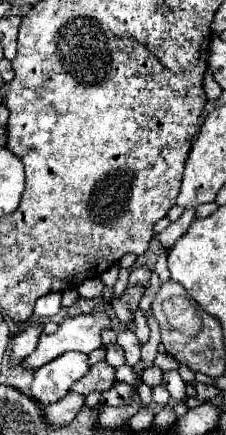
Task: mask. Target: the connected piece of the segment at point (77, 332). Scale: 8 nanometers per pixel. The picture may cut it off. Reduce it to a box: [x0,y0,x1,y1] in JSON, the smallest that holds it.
[22,312,112,368]

